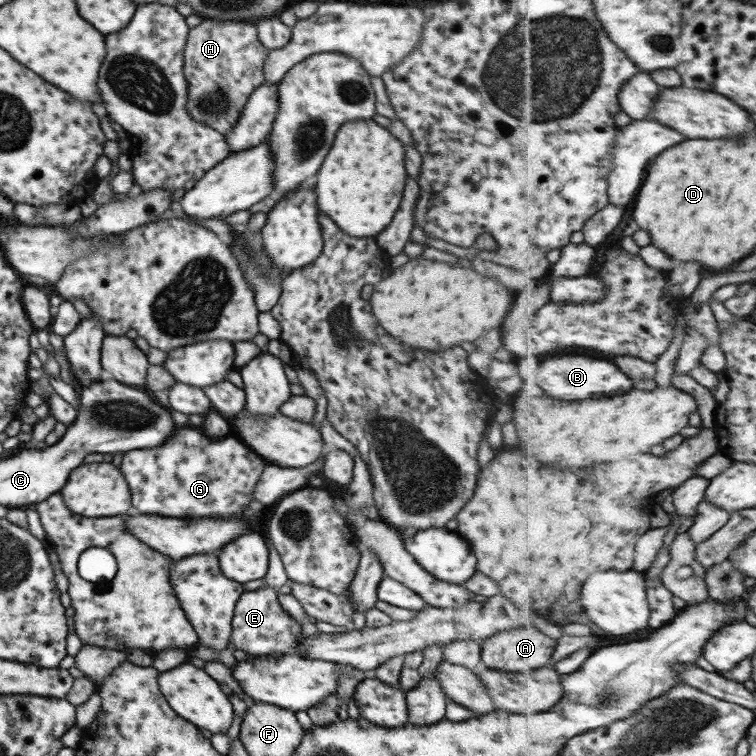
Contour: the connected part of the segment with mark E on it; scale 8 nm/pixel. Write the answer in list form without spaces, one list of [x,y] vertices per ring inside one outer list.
[[[263,586],[250,592],[244,591],[235,602],[230,640],[235,648],[243,651],[247,656],[297,654],[297,646],[303,636],[302,630],[299,623],[291,619],[291,616],[279,606],[276,594],[276,589]]]

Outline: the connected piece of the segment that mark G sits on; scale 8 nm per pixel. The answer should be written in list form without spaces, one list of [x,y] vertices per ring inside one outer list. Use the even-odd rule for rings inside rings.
[[[179,428],[175,434],[163,442],[163,446],[150,449],[135,449],[123,452],[119,470],[125,476],[131,488],[131,506],[141,514],[159,514],[169,518],[185,518],[198,515],[199,518],[227,518],[234,514],[242,514],[251,502],[253,486],[259,480],[259,474],[265,466],[261,458],[257,458],[251,450],[239,444],[235,438],[209,440],[203,438],[199,430]]]

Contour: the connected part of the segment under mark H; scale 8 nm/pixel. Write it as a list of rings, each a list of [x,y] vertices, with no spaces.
[[[203,19],[188,29],[182,73],[187,83],[187,113],[191,119],[227,135],[239,120],[249,95],[264,82],[262,68],[268,53],[258,39],[256,26],[246,21]]]

